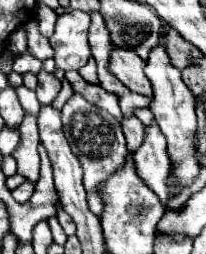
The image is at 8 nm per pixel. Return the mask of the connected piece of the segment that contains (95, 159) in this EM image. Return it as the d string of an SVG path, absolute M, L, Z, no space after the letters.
M73 94L61 112L63 112L63 134L71 146L71 152L79 158L83 168L83 184L85 184L89 209L97 216L101 216L104 204L101 195L97 192L97 186L99 182L109 178L115 170L119 170L119 166L123 166L127 156L125 136L121 132L119 122L109 112L83 100L79 94Z

